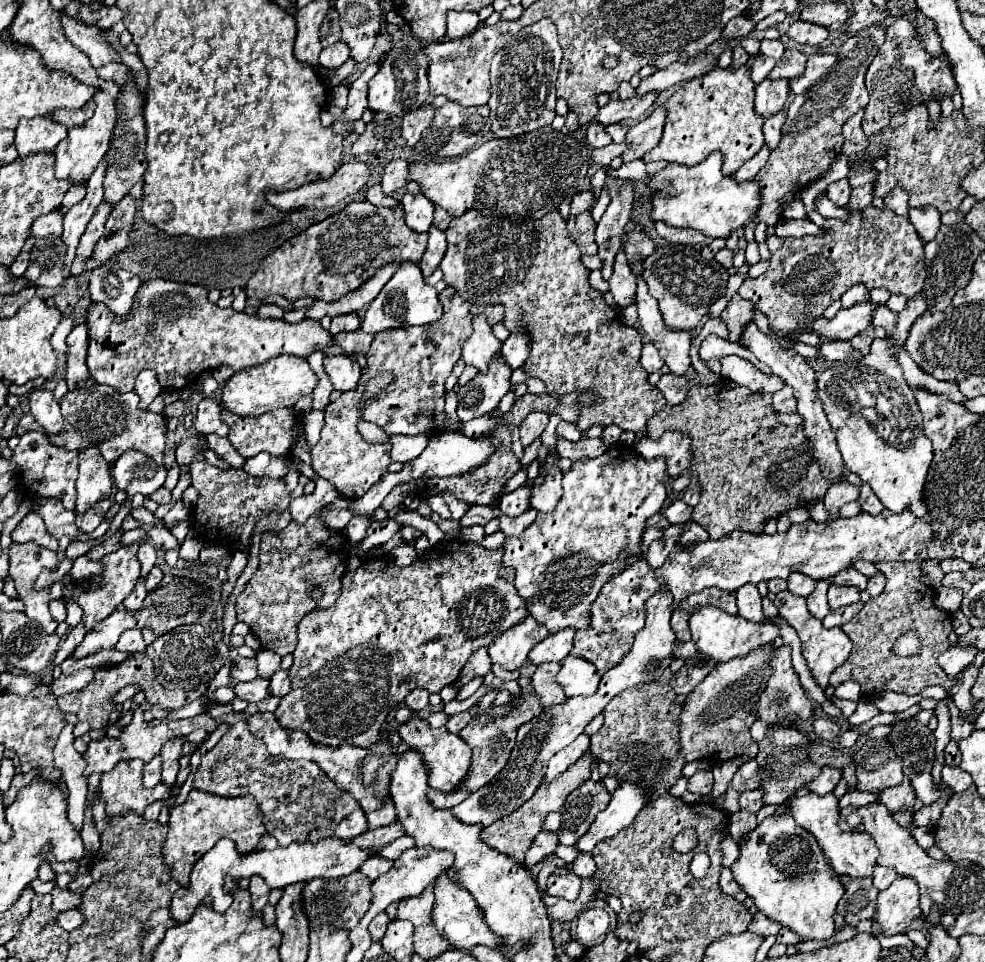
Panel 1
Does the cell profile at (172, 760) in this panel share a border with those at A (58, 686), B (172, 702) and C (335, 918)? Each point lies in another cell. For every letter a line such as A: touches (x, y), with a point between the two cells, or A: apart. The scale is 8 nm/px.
A: apart
B: apart
C: apart

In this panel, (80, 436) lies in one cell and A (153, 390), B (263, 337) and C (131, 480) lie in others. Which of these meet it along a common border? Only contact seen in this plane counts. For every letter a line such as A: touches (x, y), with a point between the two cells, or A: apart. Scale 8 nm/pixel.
A: touches (139, 401)
B: touches (113, 389)
C: touches (142, 453)

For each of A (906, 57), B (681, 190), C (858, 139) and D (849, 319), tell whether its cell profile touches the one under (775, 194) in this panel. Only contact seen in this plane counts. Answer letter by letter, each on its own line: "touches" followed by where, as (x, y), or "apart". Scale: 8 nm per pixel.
A: touches (868, 68)
B: touches (759, 202)
C: touches (842, 129)
D: apart

